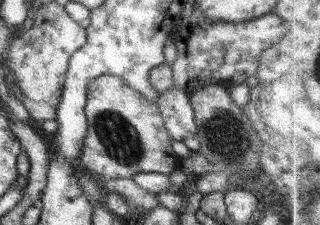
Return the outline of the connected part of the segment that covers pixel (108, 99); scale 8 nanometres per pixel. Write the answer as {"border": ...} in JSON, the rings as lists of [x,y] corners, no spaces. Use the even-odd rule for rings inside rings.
{"border":[[[102,75],[87,89],[85,107],[88,127],[80,153],[80,163],[101,179],[120,179],[136,173],[163,173],[170,175],[180,170],[183,159],[172,148],[173,139],[162,121],[156,102],[144,97],[121,78]]]}

